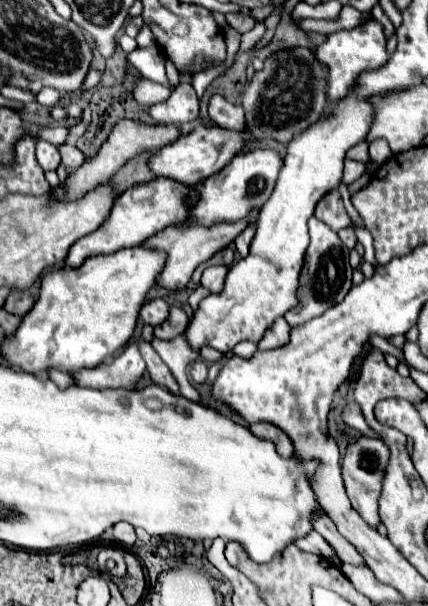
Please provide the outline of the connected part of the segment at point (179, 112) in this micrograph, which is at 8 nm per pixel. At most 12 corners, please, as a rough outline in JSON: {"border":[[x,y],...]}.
{"border":[[178,84],[150,116],[160,124],[196,120],[200,101],[190,84]]}

